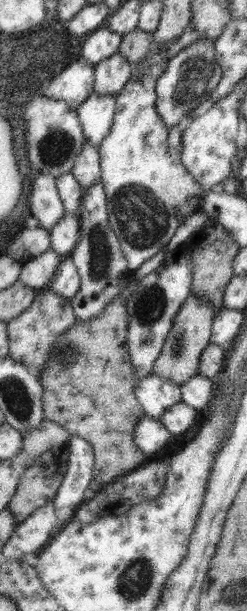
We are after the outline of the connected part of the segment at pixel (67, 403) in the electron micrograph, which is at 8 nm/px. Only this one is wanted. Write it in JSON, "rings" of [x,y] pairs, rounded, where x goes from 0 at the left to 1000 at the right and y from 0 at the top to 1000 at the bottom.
{"rings":[[[534,444],[502,460],[498,475],[445,493],[405,519],[364,525],[312,525],[267,545],[251,545],[251,552],[235,552],[235,558],[219,560],[219,571],[194,588],[194,604],[154,617],[178,638],[170,658],[182,684],[247,696],[283,712],[332,715],[381,733],[385,768],[381,781],[364,787],[364,809],[405,805],[478,782],[603,758],[599,746],[559,735],[543,722],[551,694],[587,676],[551,655],[547,637],[563,619],[543,612],[543,599],[526,596],[526,579],[514,571],[526,517],[510,498],[551,468],[551,444]]]}

